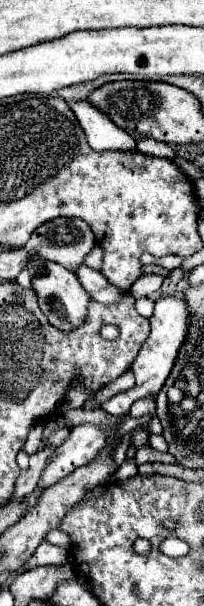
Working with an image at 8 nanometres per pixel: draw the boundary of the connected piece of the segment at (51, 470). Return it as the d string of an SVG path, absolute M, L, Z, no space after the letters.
M80 424L70 430L70 436L54 450L54 458L50 458L50 466L42 472L36 488L50 488L64 476L72 474L76 468L86 466L96 458L104 444L104 432L94 424Z

